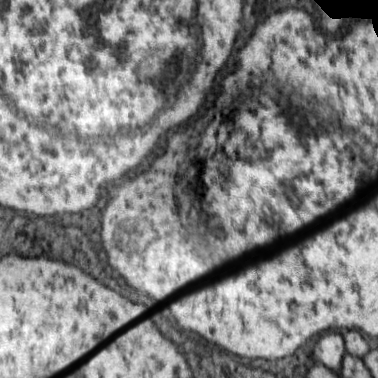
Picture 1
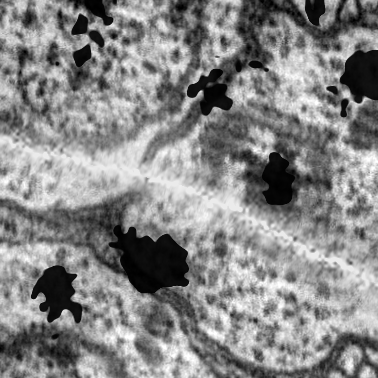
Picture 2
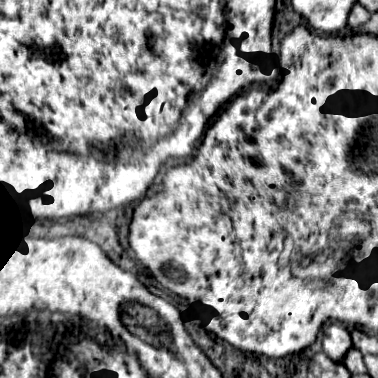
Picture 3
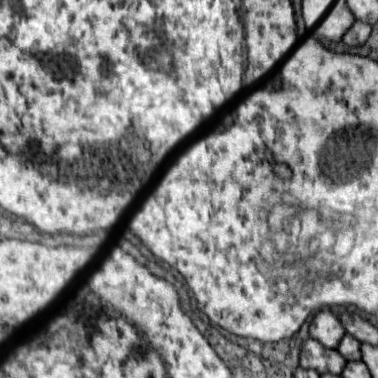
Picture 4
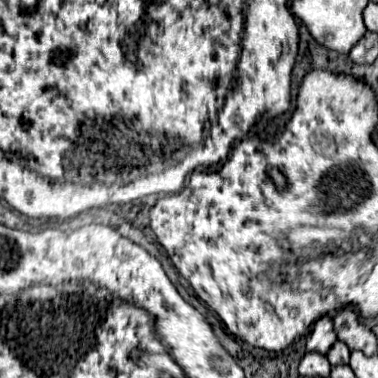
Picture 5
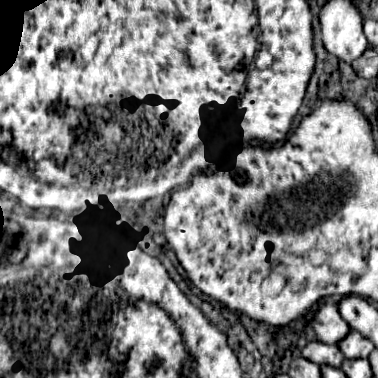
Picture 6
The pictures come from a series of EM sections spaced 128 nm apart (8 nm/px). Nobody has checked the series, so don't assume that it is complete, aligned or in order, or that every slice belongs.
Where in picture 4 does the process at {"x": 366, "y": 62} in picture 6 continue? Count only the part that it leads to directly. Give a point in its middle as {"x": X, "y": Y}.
{"x": 358, "y": 34}

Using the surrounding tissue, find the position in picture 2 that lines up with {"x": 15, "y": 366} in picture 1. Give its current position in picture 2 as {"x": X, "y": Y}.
{"x": 14, "y": 357}

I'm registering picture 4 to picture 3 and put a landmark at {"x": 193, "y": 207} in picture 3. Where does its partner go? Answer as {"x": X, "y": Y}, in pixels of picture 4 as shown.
{"x": 173, "y": 186}

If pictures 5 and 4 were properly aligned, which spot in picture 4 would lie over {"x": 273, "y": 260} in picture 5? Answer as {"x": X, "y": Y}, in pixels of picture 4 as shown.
{"x": 265, "y": 245}

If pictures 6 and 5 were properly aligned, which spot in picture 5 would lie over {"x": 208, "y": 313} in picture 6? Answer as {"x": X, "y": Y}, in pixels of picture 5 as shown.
{"x": 216, "y": 323}

